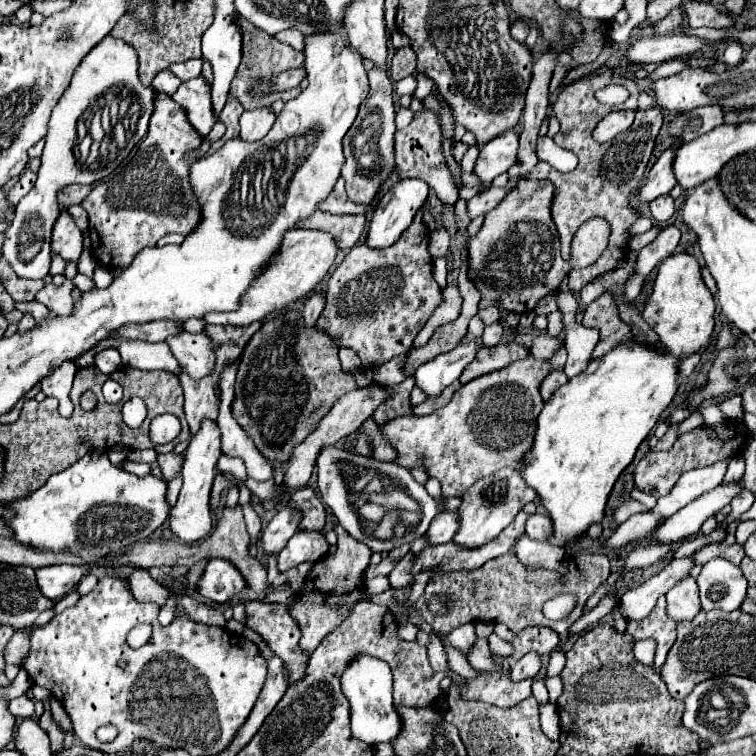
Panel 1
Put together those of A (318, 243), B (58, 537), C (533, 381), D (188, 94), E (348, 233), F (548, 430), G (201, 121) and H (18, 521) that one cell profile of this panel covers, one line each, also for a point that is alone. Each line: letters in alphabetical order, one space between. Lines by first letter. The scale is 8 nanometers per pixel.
A
B H
C
D G
E
F

